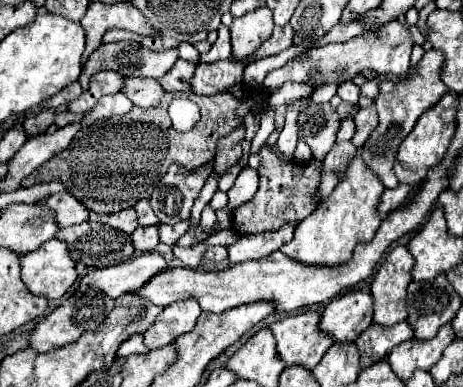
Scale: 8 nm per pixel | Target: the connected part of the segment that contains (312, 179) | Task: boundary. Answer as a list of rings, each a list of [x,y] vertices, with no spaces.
[[[263,146],[259,150],[261,166],[259,166],[259,190],[257,194],[241,204],[237,210],[233,210],[233,230],[241,234],[257,234],[267,230],[277,230],[285,222],[301,222],[305,216],[309,216],[317,208],[315,190],[321,174],[321,162],[307,162],[305,168],[299,164],[283,164],[275,150],[269,146]]]

